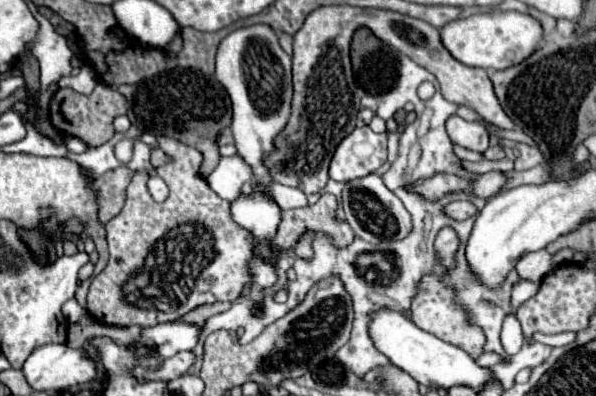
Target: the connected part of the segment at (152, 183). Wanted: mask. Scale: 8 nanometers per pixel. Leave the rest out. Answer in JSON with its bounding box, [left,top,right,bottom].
[148,175,164,203]

